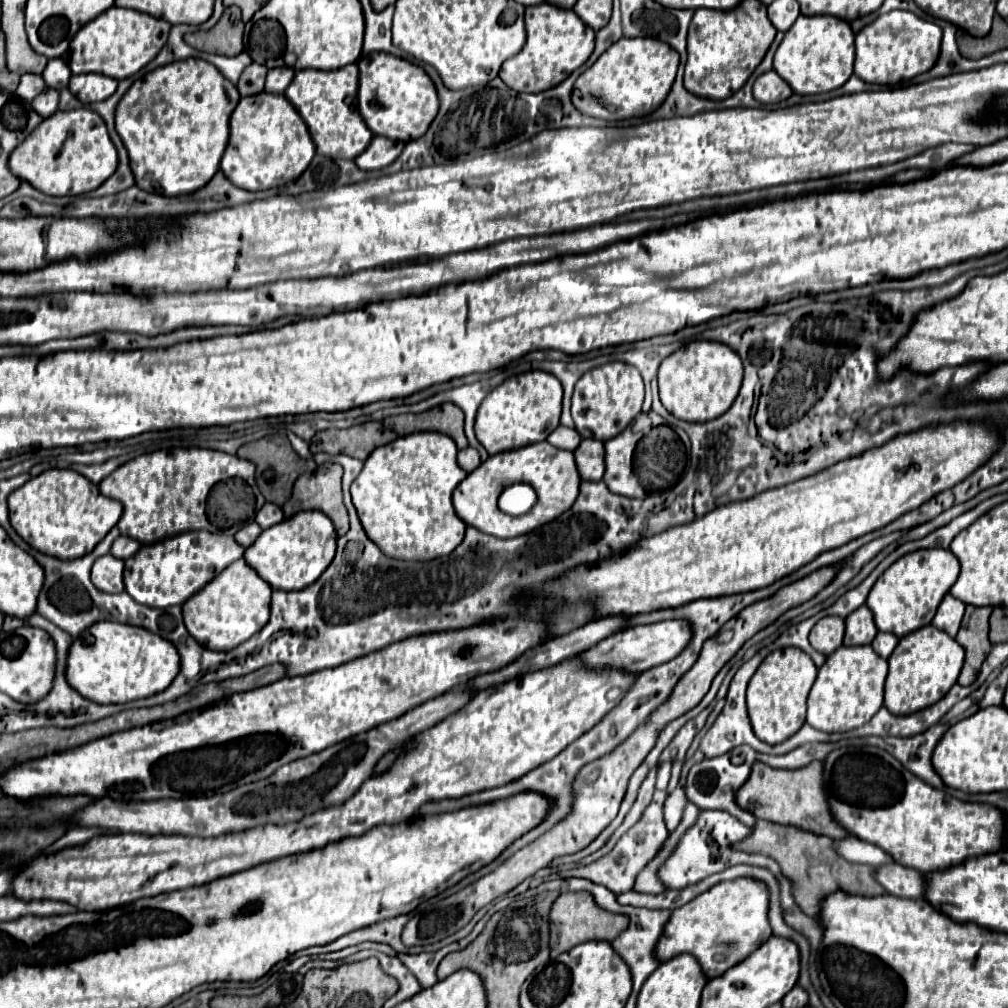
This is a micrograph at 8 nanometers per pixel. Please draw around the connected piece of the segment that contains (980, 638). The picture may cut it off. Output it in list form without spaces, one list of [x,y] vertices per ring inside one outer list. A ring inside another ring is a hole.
[[[967,605],[961,629],[955,637],[957,643],[965,647],[965,665],[963,665],[959,681],[957,681],[961,687],[967,687],[977,679],[981,665],[987,659],[987,653],[991,651],[991,643],[987,637],[989,615],[991,615],[991,607]]]

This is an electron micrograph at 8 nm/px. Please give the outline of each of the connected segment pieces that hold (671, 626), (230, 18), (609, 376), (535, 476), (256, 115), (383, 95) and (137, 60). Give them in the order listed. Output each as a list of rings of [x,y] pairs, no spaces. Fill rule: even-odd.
[[[667,619],[651,625],[637,625],[623,629],[605,639],[603,643],[597,643],[595,647],[587,649],[583,655],[587,655],[587,663],[615,663],[615,667],[627,665],[643,673],[651,667],[675,659],[689,645],[691,639],[693,639],[693,625],[687,619]]]
[[[227,7],[213,29],[189,33],[185,41],[189,41],[189,45],[197,51],[233,57],[243,51],[243,27],[245,23],[241,21],[241,9]]]
[[[613,361],[601,367],[587,371],[573,391],[571,415],[575,421],[575,429],[581,437],[591,437],[599,441],[609,441],[623,431],[639,413],[643,405],[643,379],[639,371],[627,363]]]
[[[547,441],[533,443],[515,451],[497,453],[483,461],[473,473],[469,473],[455,489],[455,511],[457,515],[471,527],[499,537],[499,539],[513,539],[525,533],[535,531],[543,523],[553,521],[557,515],[567,511],[577,495],[579,495],[581,477],[577,473],[575,457],[571,451],[561,451],[551,447]],[[507,479],[527,479],[529,483],[537,485],[539,491],[539,505],[535,507],[535,521],[511,521],[511,517],[503,515],[495,505],[495,493],[499,491],[501,483],[507,483]]]
[[[263,91],[243,97],[231,115],[229,127],[231,137],[221,159],[221,171],[233,185],[247,191],[273,189],[297,179],[315,155],[311,133],[285,95]]]
[[[375,53],[359,59],[359,111],[375,135],[397,141],[413,141],[427,133],[439,111],[439,95],[431,77],[419,67],[391,53]]]
[[[111,7],[103,15],[95,17],[87,27],[83,27],[75,39],[71,41],[71,47],[67,55],[63,55],[65,63],[73,71],[73,75],[79,73],[101,73],[111,75],[113,79],[125,79],[139,69],[143,69],[155,55],[161,51],[161,47],[167,43],[171,25],[155,19],[151,15],[145,15],[135,9],[119,9]]]

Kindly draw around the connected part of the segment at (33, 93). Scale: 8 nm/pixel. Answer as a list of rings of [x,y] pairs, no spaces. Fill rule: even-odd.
[[[25,73],[21,77],[21,83],[17,87],[17,95],[21,99],[27,99],[27,101],[33,101],[41,91],[45,91],[47,85],[43,81],[41,75],[35,75],[35,73]]]

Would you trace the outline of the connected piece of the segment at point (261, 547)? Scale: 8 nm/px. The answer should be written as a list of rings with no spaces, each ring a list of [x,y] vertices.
[[[299,511],[283,523],[265,529],[259,539],[245,549],[245,561],[257,571],[257,575],[267,581],[273,589],[283,591],[301,591],[315,583],[321,573],[331,565],[337,547],[337,533],[327,519],[327,515],[319,511]]]

